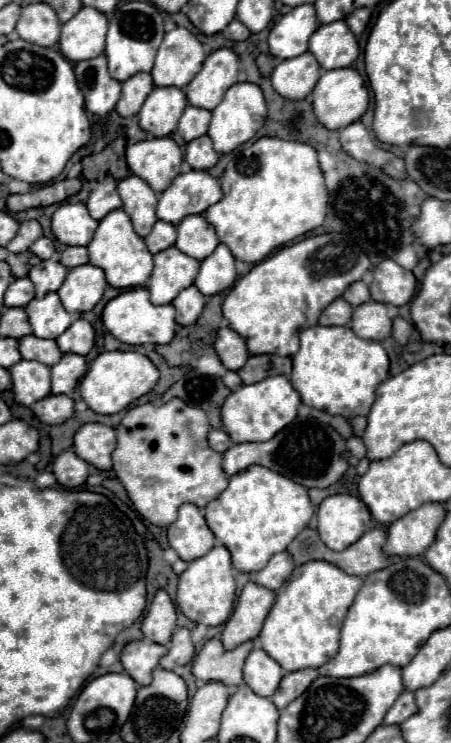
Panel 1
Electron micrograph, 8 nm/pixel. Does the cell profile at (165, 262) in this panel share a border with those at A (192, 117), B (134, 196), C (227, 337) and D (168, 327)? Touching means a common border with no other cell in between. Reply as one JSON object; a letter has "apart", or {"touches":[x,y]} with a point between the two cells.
{"A":"apart","B":"apart","C":"apart","D":{"touches":[151,301]}}

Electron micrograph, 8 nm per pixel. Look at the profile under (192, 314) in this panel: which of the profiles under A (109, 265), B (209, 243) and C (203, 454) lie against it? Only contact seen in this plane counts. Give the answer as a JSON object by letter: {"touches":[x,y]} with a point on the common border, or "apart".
{"A":"apart","B":"apart","C":"apart"}

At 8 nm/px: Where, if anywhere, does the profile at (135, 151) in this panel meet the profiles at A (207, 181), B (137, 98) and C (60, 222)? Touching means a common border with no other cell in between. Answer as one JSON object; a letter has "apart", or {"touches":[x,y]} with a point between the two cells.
{"A":{"touches":[169,185]},"B":"apart","C":"apart"}

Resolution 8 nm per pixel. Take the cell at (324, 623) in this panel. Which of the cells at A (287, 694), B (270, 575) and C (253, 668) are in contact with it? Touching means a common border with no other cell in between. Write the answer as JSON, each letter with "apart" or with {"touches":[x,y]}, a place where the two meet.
{"A":{"touches":[302,668]},"B":{"touches":[286,580]},"C":{"touches":[271,657]}}

